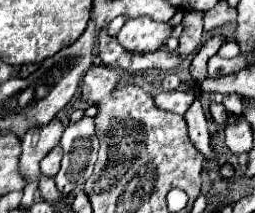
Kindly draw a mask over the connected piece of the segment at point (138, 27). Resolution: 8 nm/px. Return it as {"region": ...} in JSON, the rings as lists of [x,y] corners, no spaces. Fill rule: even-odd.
{"region":[[[137,17],[125,21],[117,39],[125,49],[133,53],[149,53],[165,45],[165,41],[171,37],[171,29],[173,27],[169,23],[157,23],[149,17]]]}

